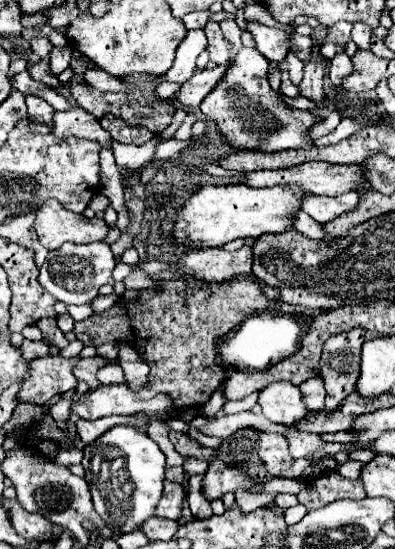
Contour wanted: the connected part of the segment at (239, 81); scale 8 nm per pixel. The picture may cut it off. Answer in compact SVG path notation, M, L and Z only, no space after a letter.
M241 48L231 58L229 70L221 82L201 102L201 112L205 118L217 124L225 144L235 150L279 152L313 148L315 142L309 138L309 132L315 124L323 122L323 118L317 110L297 110L285 104L281 100L281 92L269 86L267 68L269 62L263 54L259 54L255 48Z

